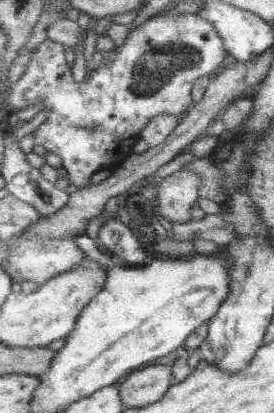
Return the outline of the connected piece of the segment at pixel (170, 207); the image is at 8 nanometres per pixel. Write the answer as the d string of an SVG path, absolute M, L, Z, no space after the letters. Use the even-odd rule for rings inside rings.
M182 169L180 172L176 172L164 180L159 185L159 214L171 222L175 223L185 223L194 218L192 214L192 208L197 204L196 199L198 196L198 190L202 188L204 180L195 171L190 171L188 169Z

